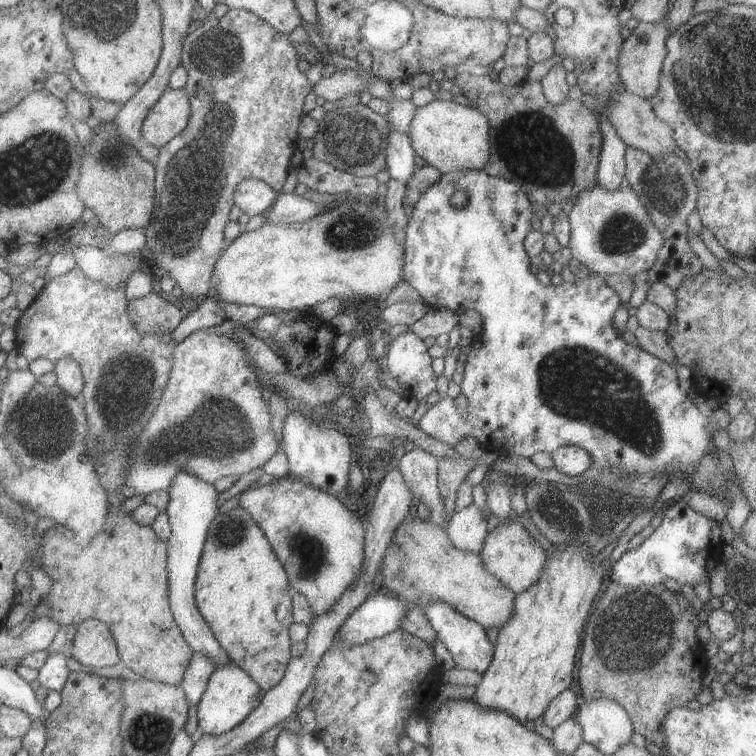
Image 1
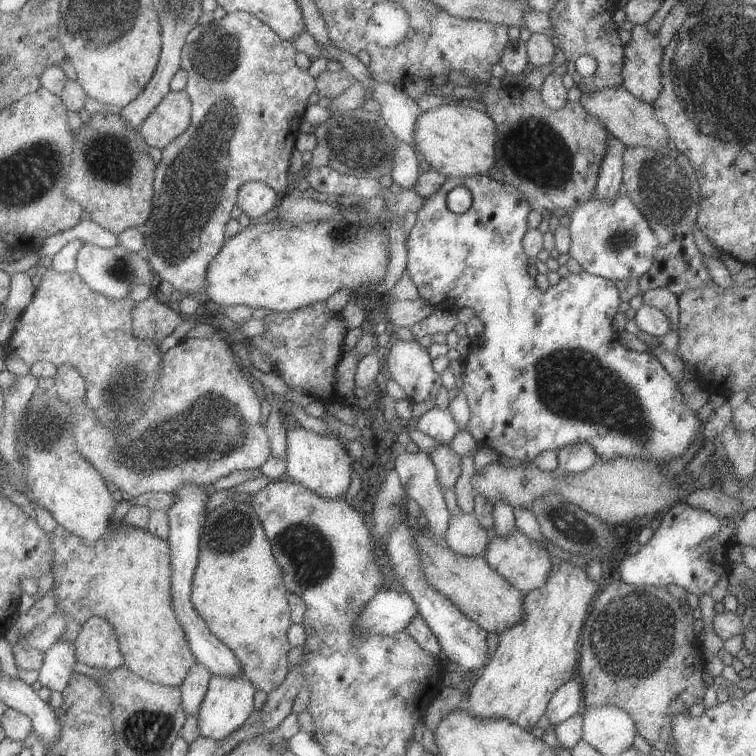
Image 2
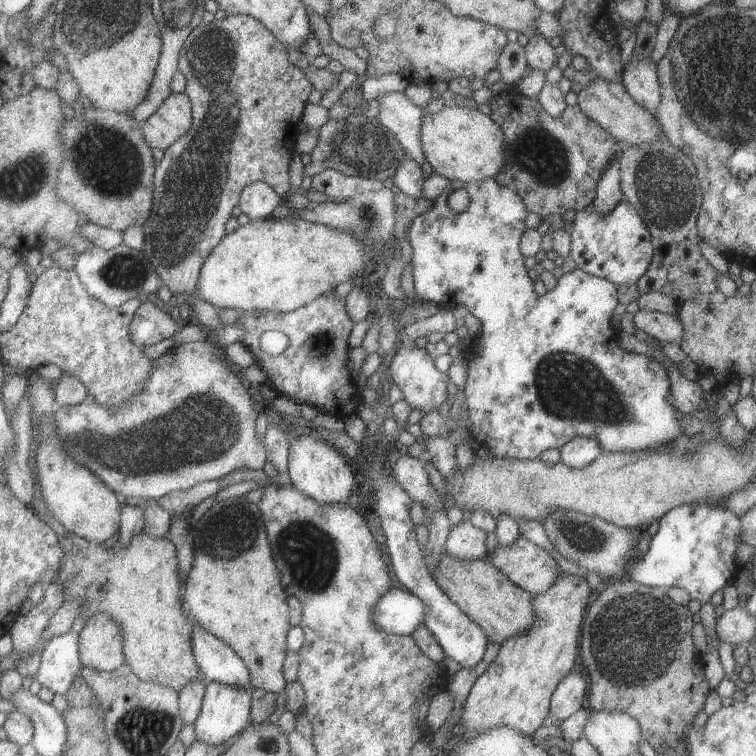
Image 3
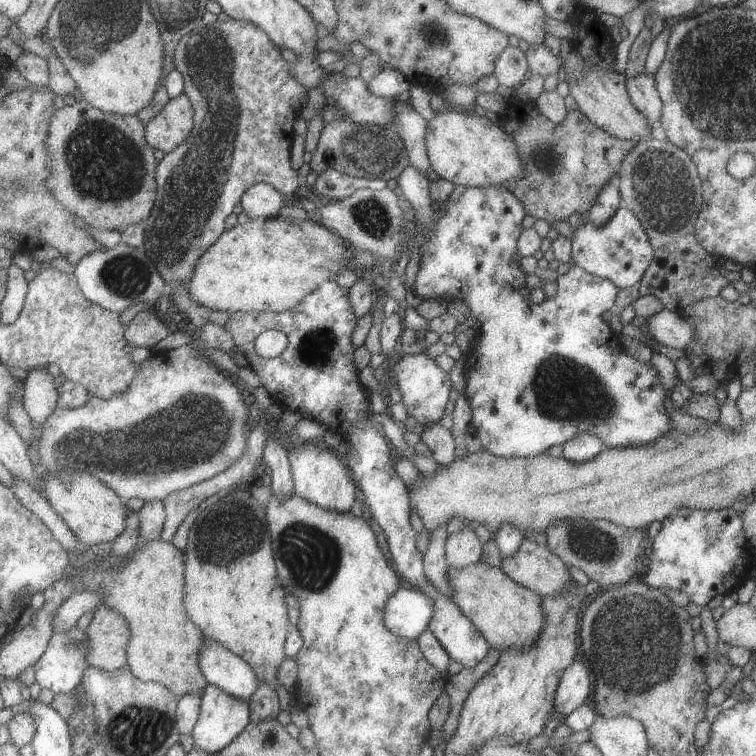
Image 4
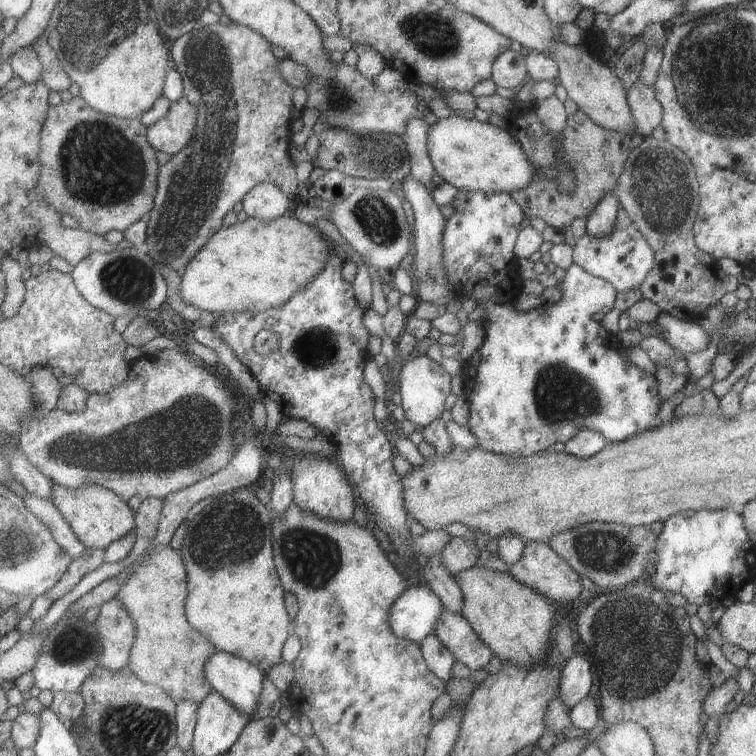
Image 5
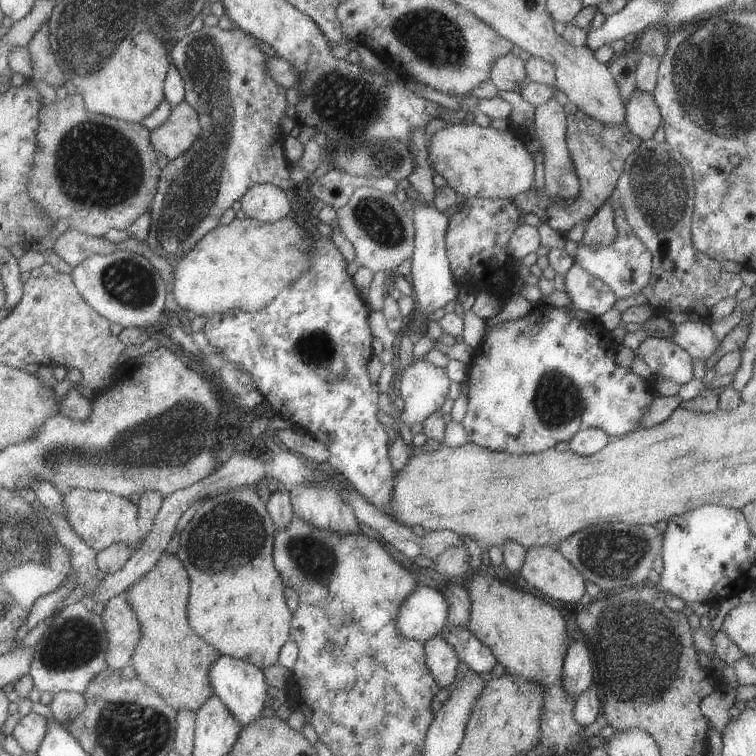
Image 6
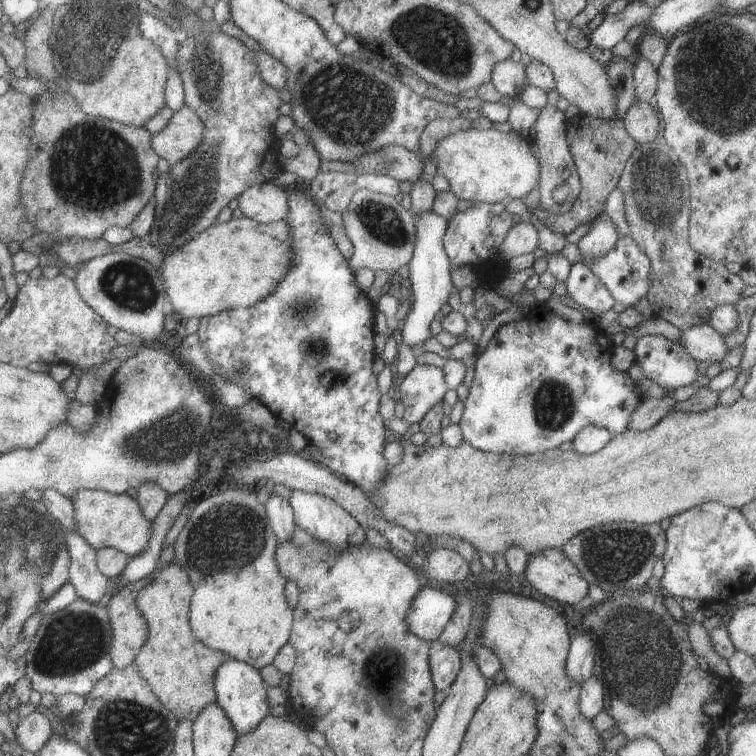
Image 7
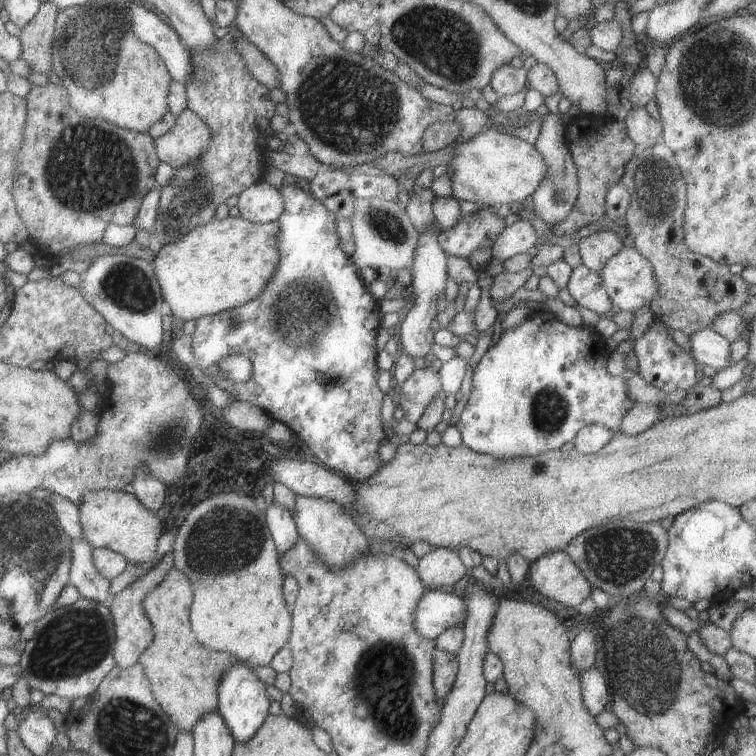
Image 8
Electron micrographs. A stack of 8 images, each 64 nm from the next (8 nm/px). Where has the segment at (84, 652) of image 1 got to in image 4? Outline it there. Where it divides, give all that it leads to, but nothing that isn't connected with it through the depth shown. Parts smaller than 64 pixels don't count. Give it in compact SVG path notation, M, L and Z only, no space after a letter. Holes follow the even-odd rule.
M100 604L85 633L89 642L85 658L90 667L113 671L127 663L130 631L123 615Z

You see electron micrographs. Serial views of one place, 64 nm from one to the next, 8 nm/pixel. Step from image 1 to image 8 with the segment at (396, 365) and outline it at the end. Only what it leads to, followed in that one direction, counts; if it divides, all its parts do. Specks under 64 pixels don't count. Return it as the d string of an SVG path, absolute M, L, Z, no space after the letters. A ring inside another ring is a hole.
M432 367L414 369L409 378L397 385L400 390L400 407L408 422L416 424L424 409L437 395L445 395L440 373Z

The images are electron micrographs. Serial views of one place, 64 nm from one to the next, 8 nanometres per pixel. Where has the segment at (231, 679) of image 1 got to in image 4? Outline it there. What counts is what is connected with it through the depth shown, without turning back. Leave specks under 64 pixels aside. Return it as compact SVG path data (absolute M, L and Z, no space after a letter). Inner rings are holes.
M208 683L201 696L201 711L192 732L194 746L216 754L230 744L251 723L249 714L249 704L244 699L233 697L218 686Z

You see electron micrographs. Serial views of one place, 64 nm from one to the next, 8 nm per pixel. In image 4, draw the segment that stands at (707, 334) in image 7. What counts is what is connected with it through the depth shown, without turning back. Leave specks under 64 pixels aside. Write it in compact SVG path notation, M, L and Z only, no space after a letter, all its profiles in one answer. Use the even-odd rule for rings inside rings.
M664 309L652 318L642 318L636 315L631 324L634 326L648 326L648 334L651 340L658 342L660 347L670 346L685 350L685 346L694 340L694 329L686 322L680 313Z

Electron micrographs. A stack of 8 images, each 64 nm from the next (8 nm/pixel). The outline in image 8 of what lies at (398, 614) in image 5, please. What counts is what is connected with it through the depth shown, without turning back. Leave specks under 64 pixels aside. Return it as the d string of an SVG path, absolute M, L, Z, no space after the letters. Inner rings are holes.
M426 588L415 608L415 629L420 636L435 639L447 628L463 624L466 610L464 598L450 589Z

